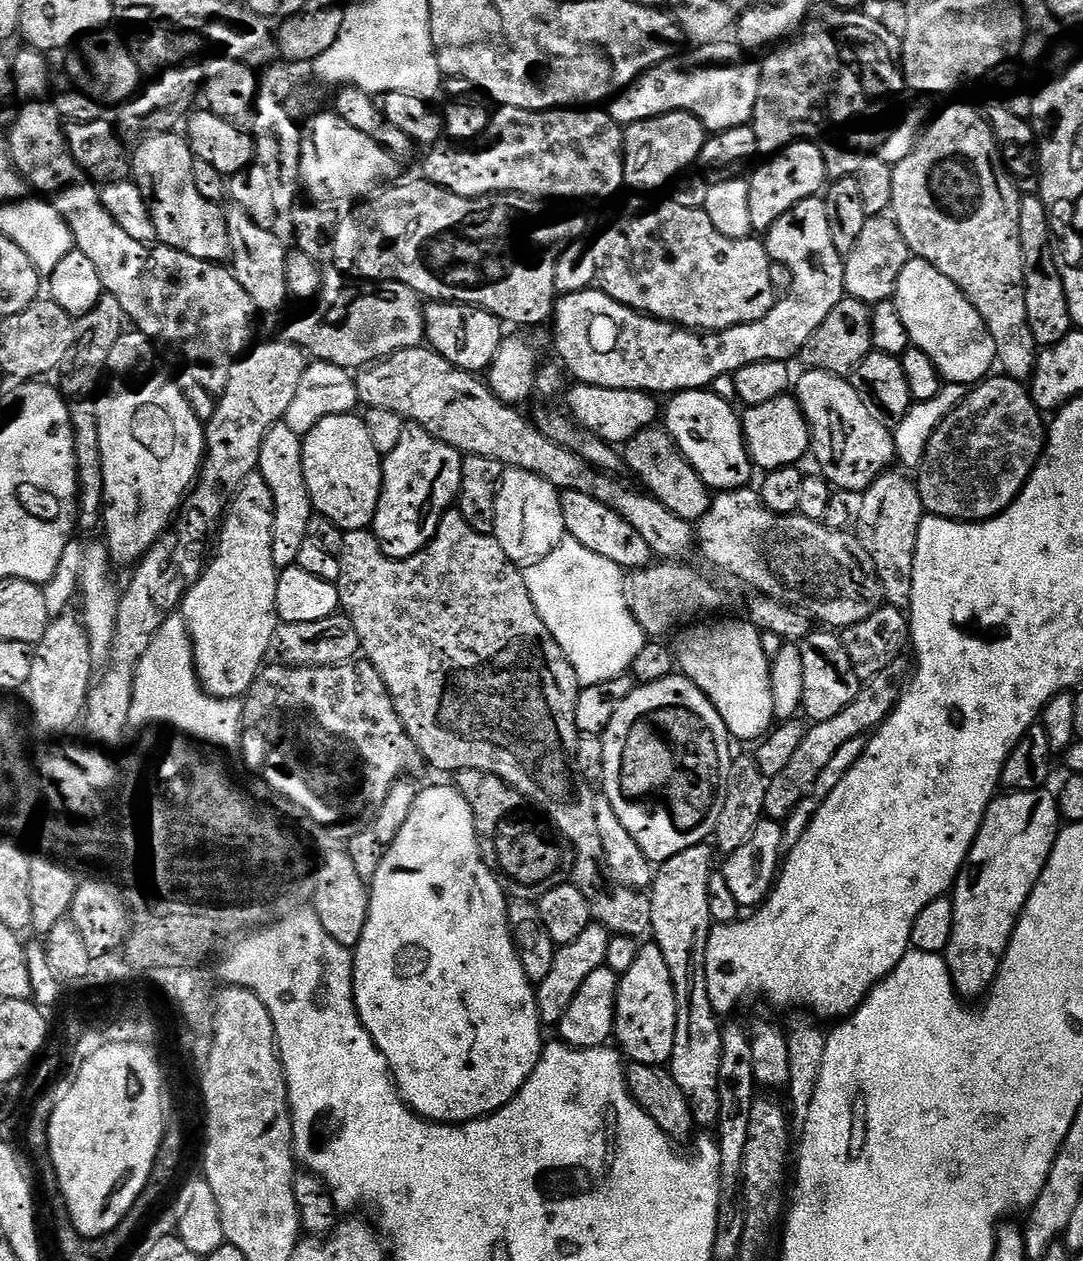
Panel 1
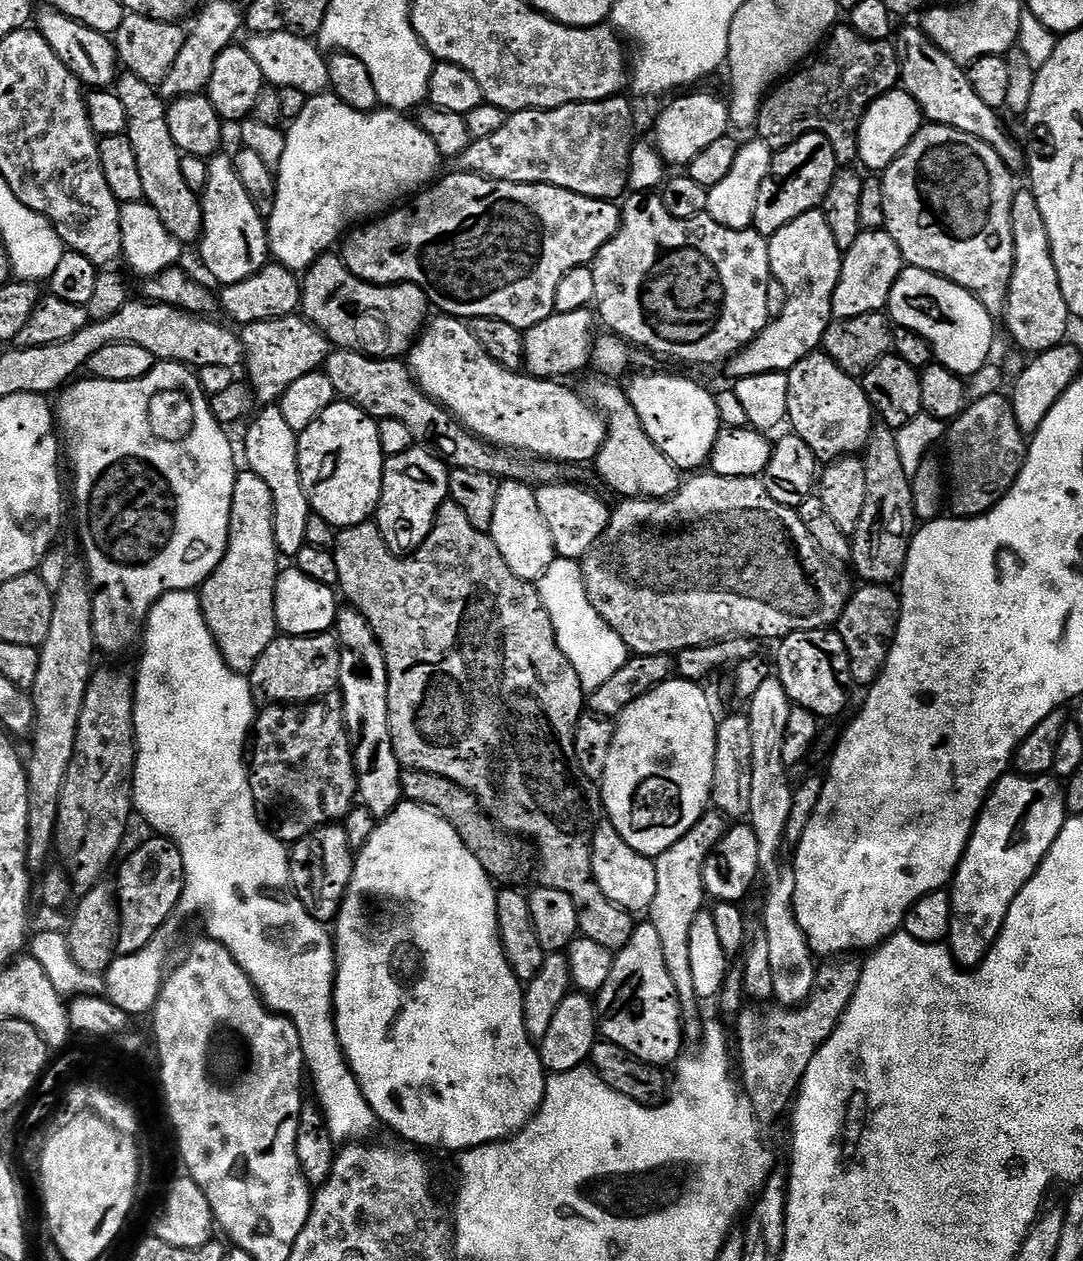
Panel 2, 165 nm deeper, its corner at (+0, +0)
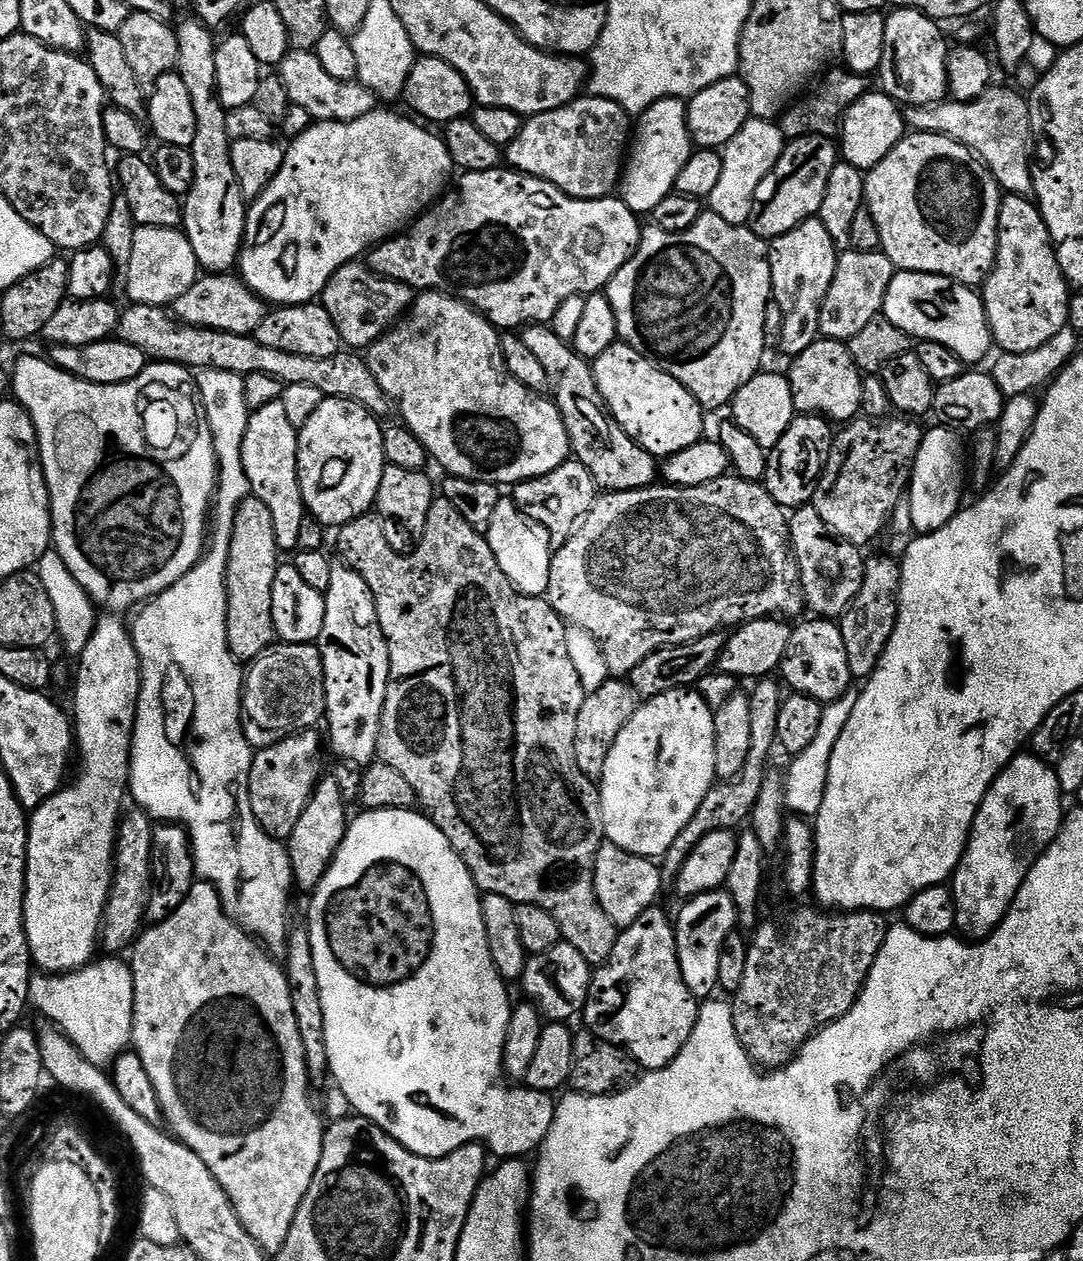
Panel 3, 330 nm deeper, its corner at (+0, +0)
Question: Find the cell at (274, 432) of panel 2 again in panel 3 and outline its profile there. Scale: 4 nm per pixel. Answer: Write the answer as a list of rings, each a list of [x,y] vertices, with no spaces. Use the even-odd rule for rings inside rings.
[[[280,399],[270,402],[270,406],[262,406],[262,410],[251,413],[246,426],[246,438],[242,438],[242,466],[246,470],[248,487],[251,495],[256,496],[270,510],[270,519],[274,522],[274,538],[281,553],[292,554],[298,549],[298,533],[306,515],[302,490],[298,482],[298,446],[300,437],[298,429],[290,426]]]

